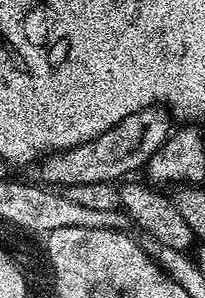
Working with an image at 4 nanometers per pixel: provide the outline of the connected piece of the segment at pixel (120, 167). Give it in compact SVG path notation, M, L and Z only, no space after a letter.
M150 105L141 111L133 111L133 115L125 115L121 123L109 127L109 131L97 135L94 139L77 147L65 149L61 153L52 154L45 163L47 177L53 183L61 183L60 186L63 187L102 181L118 182L134 174L131 173L134 169L140 170L152 154L167 141L167 136L171 132L173 132L173 117L166 108Z

